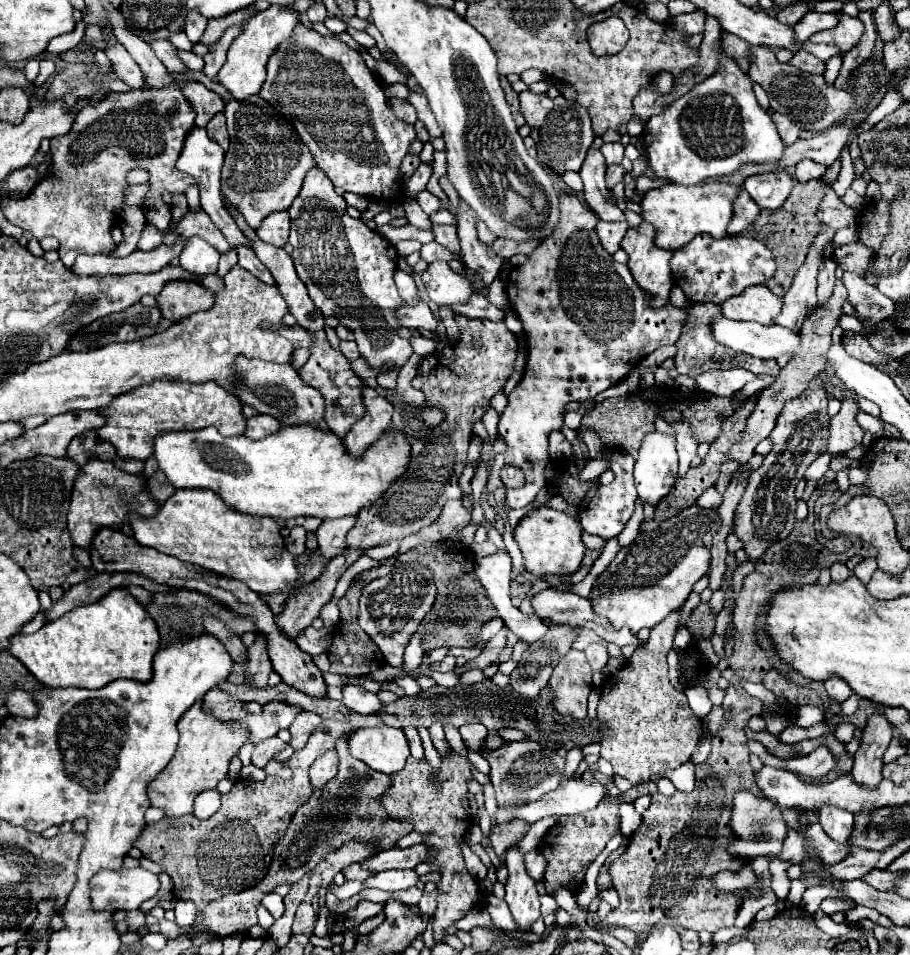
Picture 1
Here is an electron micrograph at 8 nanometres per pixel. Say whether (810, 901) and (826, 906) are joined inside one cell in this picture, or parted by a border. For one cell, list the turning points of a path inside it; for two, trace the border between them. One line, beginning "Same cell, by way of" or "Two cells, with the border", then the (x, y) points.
Two cells, with the border (820, 909), (821, 902), (823, 902), (825, 898), (842, 898), (843, 900), (846, 900), (848, 904), (850, 904), (851, 908)

